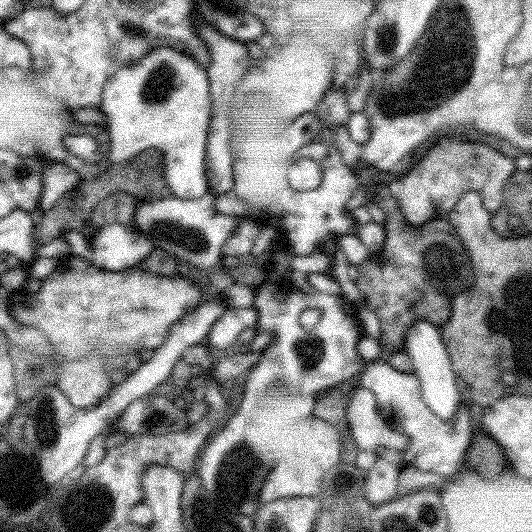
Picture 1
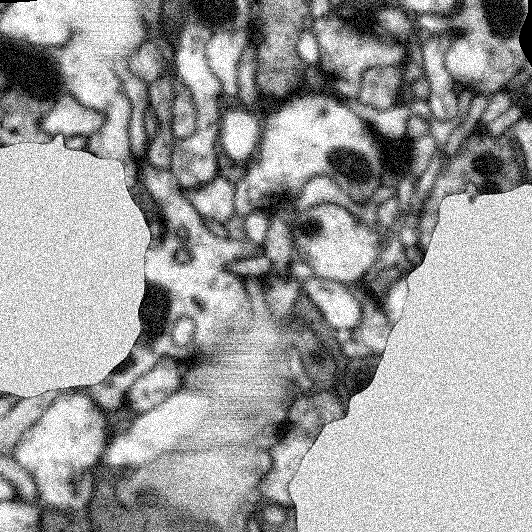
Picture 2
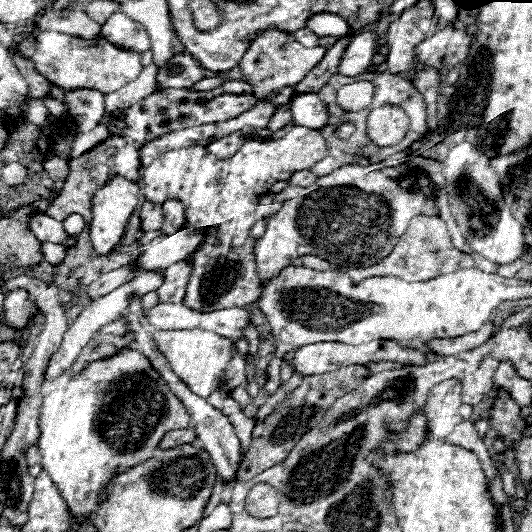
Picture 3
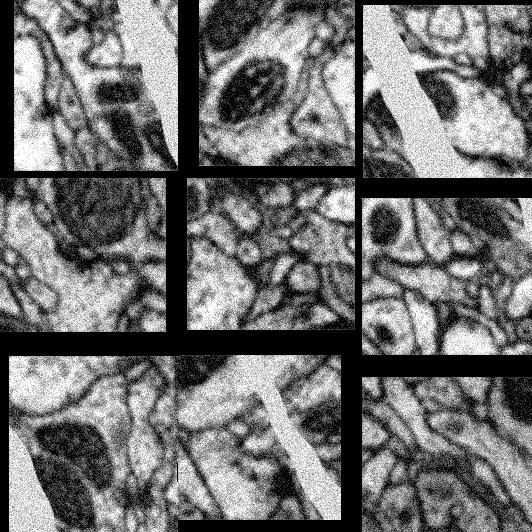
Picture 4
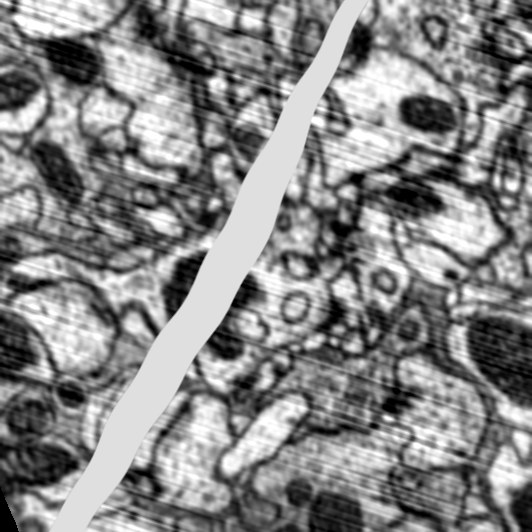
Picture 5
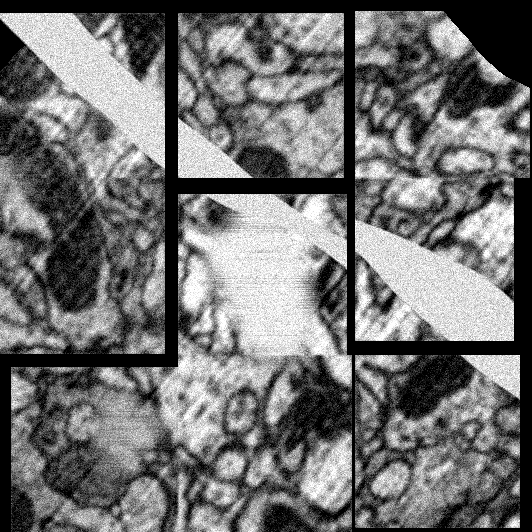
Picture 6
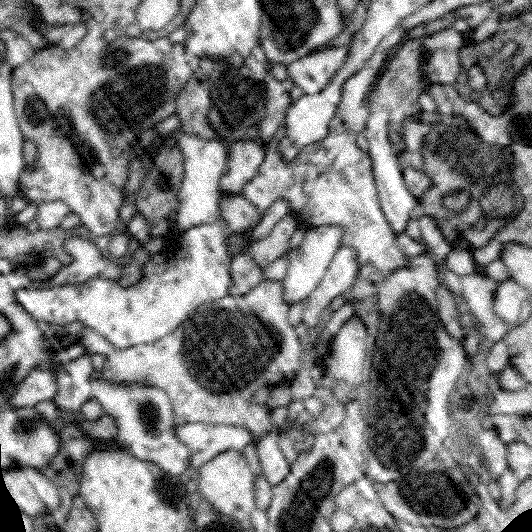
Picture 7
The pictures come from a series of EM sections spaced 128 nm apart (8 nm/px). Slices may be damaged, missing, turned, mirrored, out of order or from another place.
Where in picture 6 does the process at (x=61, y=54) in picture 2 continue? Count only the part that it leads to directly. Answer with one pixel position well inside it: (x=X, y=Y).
(x=276, y=155)

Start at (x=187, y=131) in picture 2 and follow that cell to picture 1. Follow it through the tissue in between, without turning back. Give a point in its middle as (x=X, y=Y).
(x=118, y=208)

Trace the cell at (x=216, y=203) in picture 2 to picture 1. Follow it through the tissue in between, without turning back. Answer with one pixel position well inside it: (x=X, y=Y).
(x=305, y=220)

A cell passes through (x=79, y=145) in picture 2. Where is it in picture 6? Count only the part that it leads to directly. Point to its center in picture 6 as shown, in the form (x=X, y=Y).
(x=220, y=136)

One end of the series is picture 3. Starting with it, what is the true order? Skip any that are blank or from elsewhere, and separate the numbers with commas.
3, 4, 7, 6, 1, 5, 2

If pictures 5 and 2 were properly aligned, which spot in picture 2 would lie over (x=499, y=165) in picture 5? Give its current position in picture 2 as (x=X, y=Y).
(x=401, y=215)

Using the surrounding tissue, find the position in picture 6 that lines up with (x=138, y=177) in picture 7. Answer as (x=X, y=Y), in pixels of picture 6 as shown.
(x=363, y=322)

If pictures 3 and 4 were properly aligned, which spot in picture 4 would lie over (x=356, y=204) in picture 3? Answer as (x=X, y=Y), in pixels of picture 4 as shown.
(x=78, y=188)

